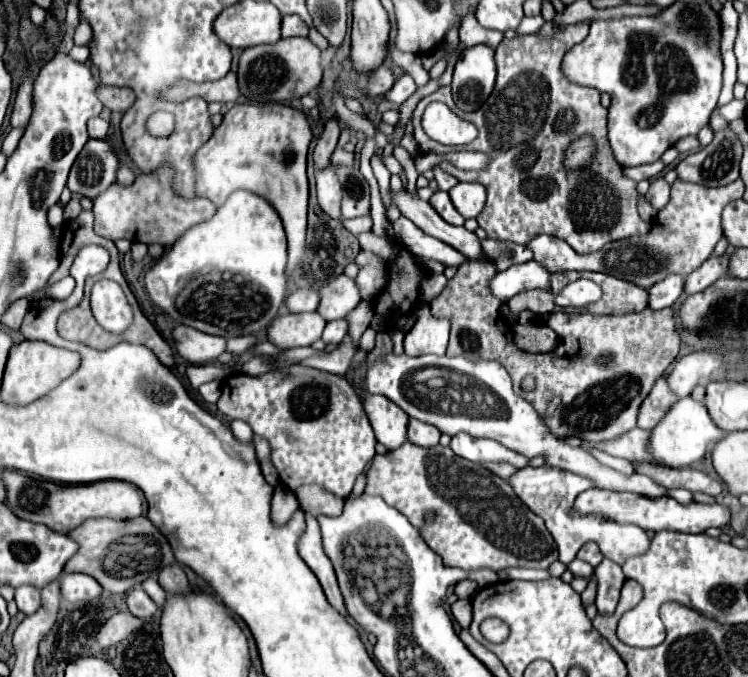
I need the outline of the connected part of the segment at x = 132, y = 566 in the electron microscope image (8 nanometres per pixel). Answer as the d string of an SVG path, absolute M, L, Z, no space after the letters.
M142 515L128 521L116 519L88 519L70 537L80 545L78 553L66 563L66 573L86 573L94 577L108 593L126 593L128 589L140 587L146 579L156 579L160 569L178 563L168 539L152 521Z

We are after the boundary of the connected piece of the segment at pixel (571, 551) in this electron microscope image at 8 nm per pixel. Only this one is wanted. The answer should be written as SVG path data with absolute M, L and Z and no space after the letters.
M542 465L542 467L524 467L524 469L520 469L516 475L510 477L510 485L514 487L516 495L528 505L528 509L532 509L538 517L544 519L548 531L552 533L552 537L558 545L560 561L564 565L570 565L570 561L574 561L574 555L588 541L598 543L602 555L612 559L618 565L622 565L630 555L642 555L648 549L650 537L638 525L622 525L622 523L616 523L608 517L580 515L580 513L574 511L574 499L584 489L596 489L592 479L580 477L576 473L568 473L568 471L558 471L556 467Z

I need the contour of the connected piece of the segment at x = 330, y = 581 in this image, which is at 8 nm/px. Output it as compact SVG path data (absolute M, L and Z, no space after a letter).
M304 513L304 517L306 517L306 531L300 537L300 545L298 545L300 557L306 561L306 565L318 577L328 603L340 615L348 617L348 611L346 611L346 605L344 605L344 599L342 599L342 593L340 593L340 587L338 587L338 579L336 579L336 573L334 573L334 567L328 561L328 555L324 553L324 547L322 547L318 521L310 513Z

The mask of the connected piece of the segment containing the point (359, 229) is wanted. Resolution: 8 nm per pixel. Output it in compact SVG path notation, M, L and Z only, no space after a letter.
M364 215L364 217L358 217L358 219L344 219L342 223L354 235L360 235L360 233L366 233L366 231L372 229L372 217L370 215Z

